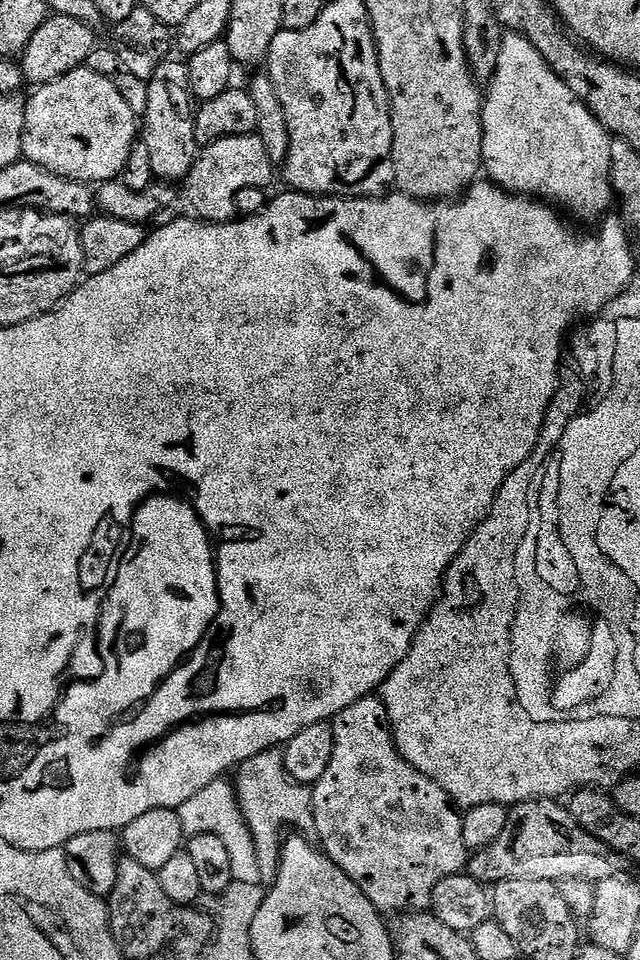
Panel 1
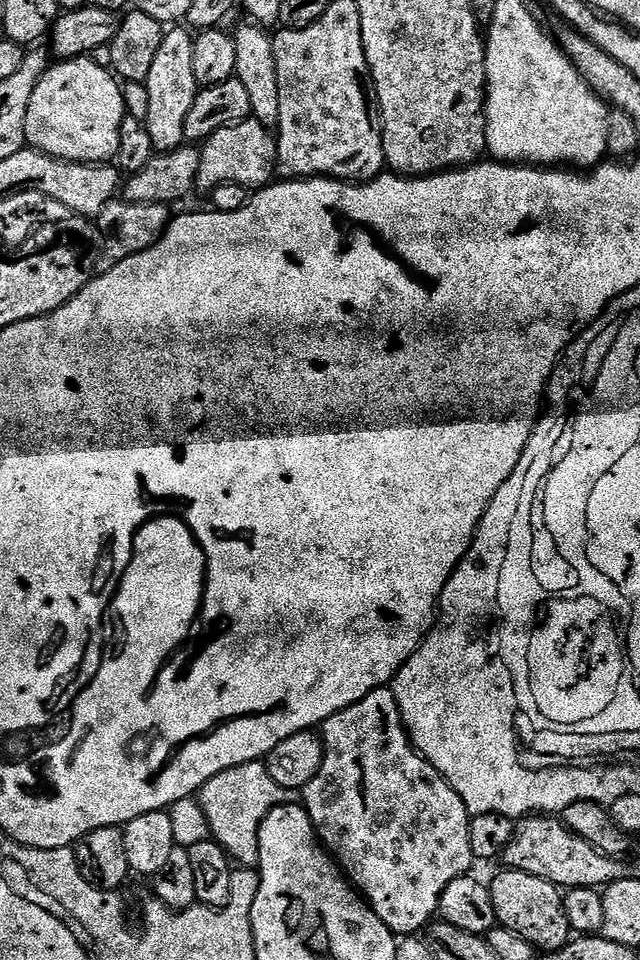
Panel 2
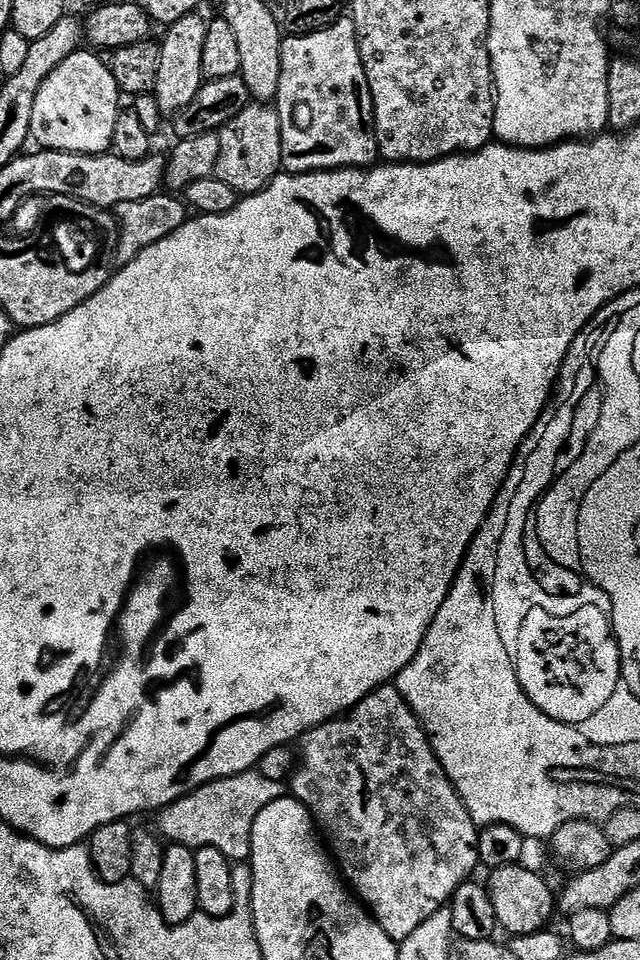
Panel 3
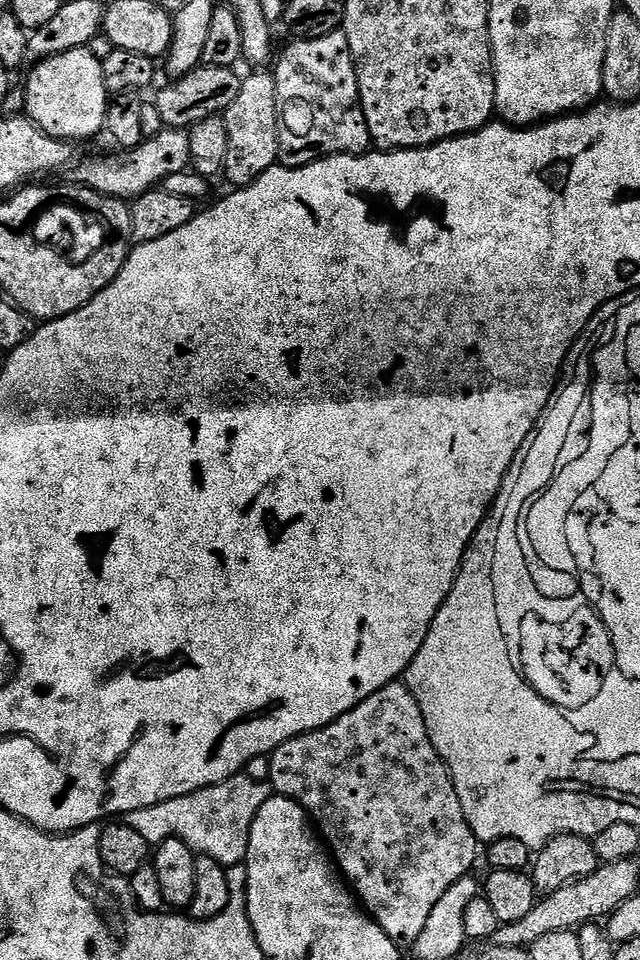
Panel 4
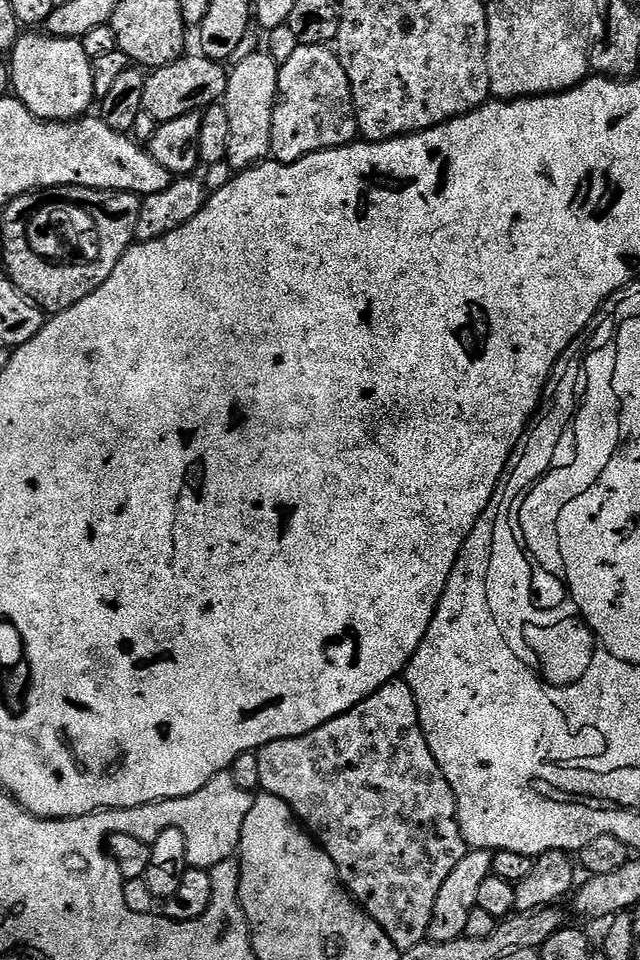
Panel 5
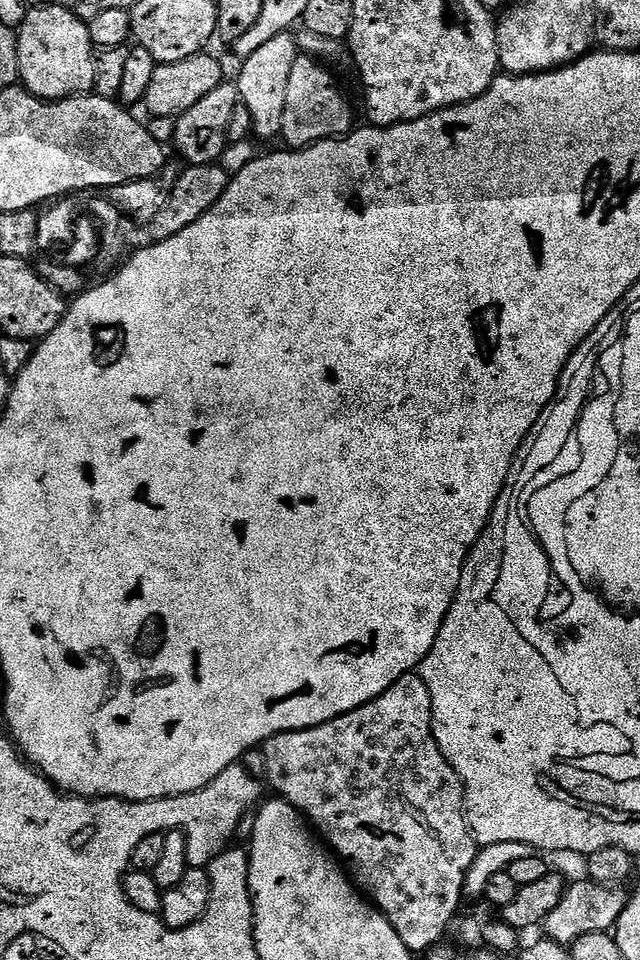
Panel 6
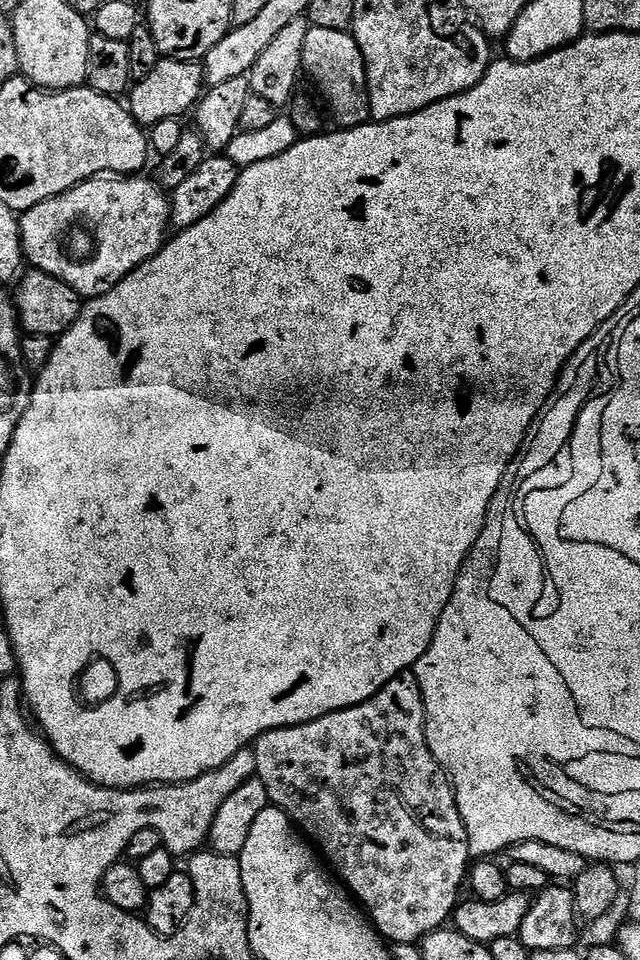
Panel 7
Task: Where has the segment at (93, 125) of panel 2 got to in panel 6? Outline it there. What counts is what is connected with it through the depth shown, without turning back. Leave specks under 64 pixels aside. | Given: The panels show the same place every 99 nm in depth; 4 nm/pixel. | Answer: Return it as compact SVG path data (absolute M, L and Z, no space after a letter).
M40 4L29 7L16 37L19 83L40 100L69 100L94 89L94 45L87 23L71 7Z

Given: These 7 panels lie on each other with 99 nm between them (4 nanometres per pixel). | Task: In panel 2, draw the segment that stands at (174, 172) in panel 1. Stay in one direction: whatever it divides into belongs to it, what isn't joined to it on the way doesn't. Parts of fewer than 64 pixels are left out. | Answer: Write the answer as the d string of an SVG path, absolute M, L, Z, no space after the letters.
M184 26L165 31L162 46L150 66L150 74L146 81L150 94L150 114L146 123L150 130L150 138L160 154L173 152L185 143L186 114L190 114L190 106L194 106L194 98L198 91L194 78L193 39L193 33Z

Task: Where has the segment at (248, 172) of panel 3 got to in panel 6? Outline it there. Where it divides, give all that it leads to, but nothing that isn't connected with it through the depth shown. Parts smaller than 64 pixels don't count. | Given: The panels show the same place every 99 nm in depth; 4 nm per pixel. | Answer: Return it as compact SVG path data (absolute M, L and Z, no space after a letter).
M291 31L270 38L254 54L243 57L240 77L234 80L236 90L240 93L240 103L250 110L253 133L264 140L277 139L282 130L282 114L286 114L286 86L290 86L290 69L298 55L298 40Z

